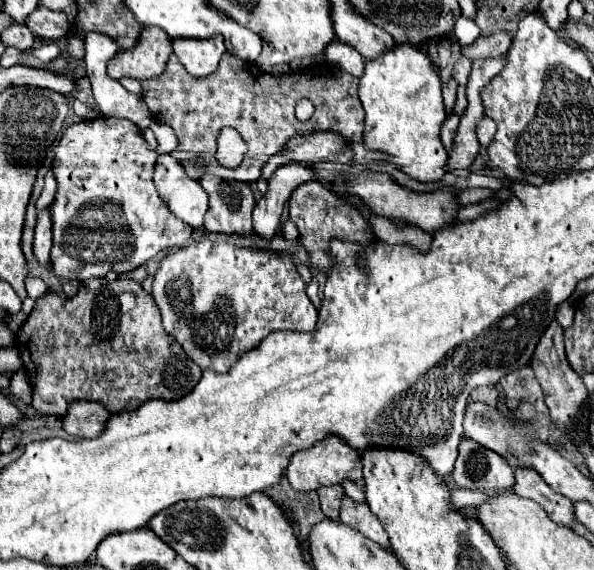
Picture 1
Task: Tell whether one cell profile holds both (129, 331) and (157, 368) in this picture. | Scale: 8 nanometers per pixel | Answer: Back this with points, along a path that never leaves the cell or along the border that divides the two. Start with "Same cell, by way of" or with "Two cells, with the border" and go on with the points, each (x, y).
Same cell, by way of (141, 331)

